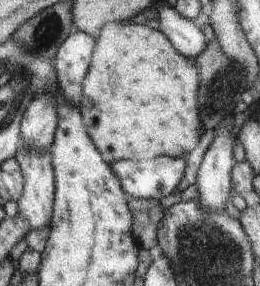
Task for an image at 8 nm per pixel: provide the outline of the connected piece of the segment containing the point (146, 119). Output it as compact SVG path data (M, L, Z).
M111 22L103 25L95 40L79 110L105 163L161 156L187 160L207 131L197 107L199 69L195 59L177 53L153 26Z

